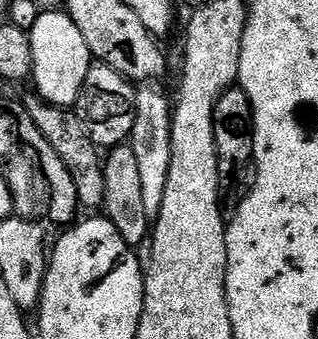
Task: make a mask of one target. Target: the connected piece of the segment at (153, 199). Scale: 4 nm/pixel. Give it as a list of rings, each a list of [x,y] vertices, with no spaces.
[[[149,81],[136,87],[136,116],[130,146],[134,149],[134,158],[138,161],[138,169],[142,180],[142,198],[146,204],[146,213],[150,217],[160,214],[162,197],[166,193],[166,181],[170,173],[170,157],[172,156],[172,112],[170,99],[155,82]]]

